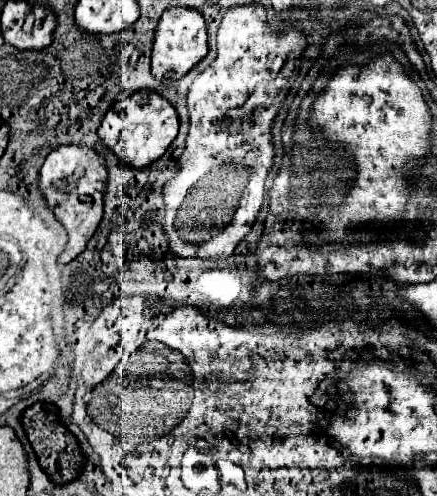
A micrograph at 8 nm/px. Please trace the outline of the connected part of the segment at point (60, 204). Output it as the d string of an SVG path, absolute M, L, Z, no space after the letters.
M63 146L53 150L39 172L39 192L45 198L47 208L53 210L55 218L63 224L67 230L69 242L65 250L59 254L57 262L67 264L75 256L83 252L89 238L93 236L97 224L103 216L103 190L105 190L107 170L103 158L91 150L91 148L75 148L75 146Z

